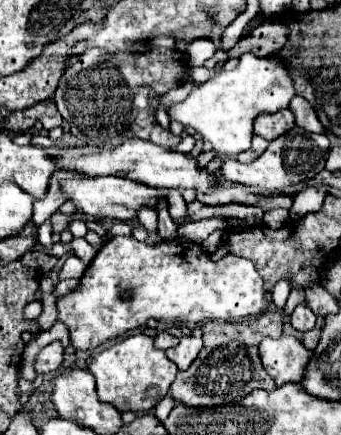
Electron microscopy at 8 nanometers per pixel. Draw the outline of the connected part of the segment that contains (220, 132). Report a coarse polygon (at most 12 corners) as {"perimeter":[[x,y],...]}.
{"perimeter":[[244,53],[164,109],[216,151],[250,149],[254,117],[286,109],[284,65]]}

